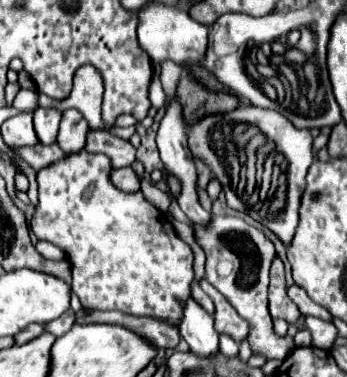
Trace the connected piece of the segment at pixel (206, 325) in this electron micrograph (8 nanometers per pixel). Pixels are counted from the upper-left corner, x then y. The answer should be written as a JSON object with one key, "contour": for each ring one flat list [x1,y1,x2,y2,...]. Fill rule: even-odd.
{"contour":[[192,297,184,305,180,335,190,345,190,351,200,357,210,357,218,351,218,333,214,329,214,317,208,315]]}

